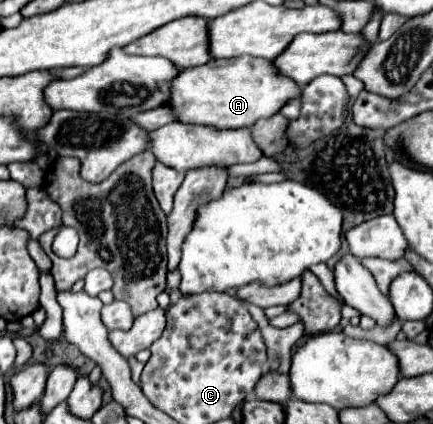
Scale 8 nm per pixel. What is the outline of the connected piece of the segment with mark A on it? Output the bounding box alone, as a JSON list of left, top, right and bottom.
[169,55,301,129]

